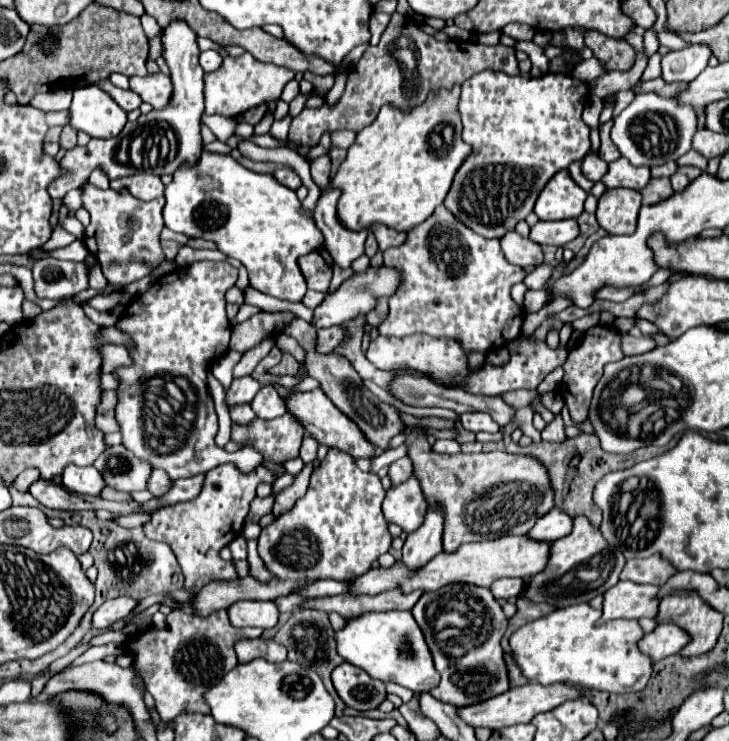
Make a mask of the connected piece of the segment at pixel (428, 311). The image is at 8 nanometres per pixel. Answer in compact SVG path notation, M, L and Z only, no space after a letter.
M440 206L420 226L414 226L402 246L386 250L384 264L402 274L402 284L390 298L390 314L380 324L382 336L410 336L416 332L434 338L446 336L458 340L466 352L486 352L490 348L502 348L522 334L520 330L524 322L524 310L512 300L510 286L514 282L522 282L526 272L520 266L508 264L498 240L486 240L480 234L472 232L462 222L458 222L444 206Z

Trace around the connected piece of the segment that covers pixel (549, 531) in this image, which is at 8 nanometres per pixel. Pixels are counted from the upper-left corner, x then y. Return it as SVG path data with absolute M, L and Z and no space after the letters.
M554 508L536 522L536 526L528 532L528 536L534 540L554 542L572 532L572 522L574 522L574 518L570 514L564 514L564 510Z

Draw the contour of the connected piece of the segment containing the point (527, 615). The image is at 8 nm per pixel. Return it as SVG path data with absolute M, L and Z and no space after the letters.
M518 598L518 612L516 612L516 616L514 618L510 618L510 624L508 624L508 630L506 630L506 634L504 634L504 638L502 638L502 648L512 656L512 650L510 650L510 644L508 644L508 638L520 628L520 626L524 626L524 624L528 624L528 622L532 622L532 620L538 620L538 618L542 618L542 616L548 616L552 610L556 610L554 606L548 606L546 602L540 602L540 604L536 604L536 602L528 602L526 598Z

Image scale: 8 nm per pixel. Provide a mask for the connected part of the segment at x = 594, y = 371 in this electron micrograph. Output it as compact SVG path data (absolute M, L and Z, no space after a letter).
M598 324L590 330L586 330L584 336L580 338L580 342L570 350L568 362L564 364L564 378L560 384L560 394L562 394L562 398L570 410L574 424L582 424L588 420L588 408L590 408L592 392L604 374L604 366L608 362L618 362L620 358L624 358L624 352L620 350L620 338L622 336L624 336L624 332L620 332L618 328L608 326L608 324Z

